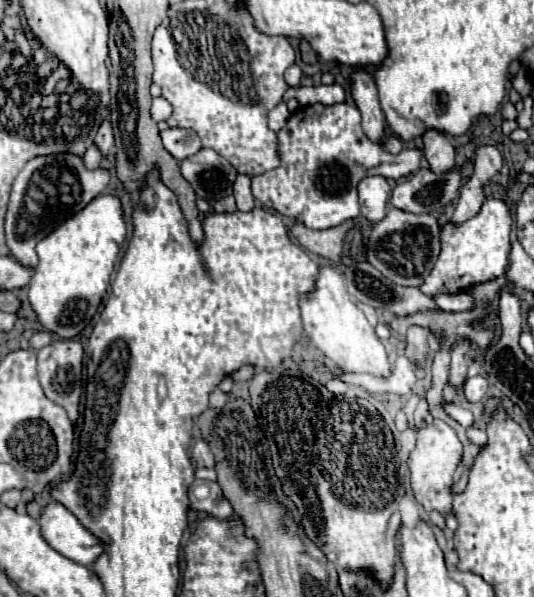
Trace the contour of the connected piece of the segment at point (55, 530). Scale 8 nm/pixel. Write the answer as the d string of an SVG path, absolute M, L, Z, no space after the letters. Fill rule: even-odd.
M48 503L40 517L40 527L44 539L64 557L90 567L96 557L104 551L98 537L88 533L88 529L62 505Z

